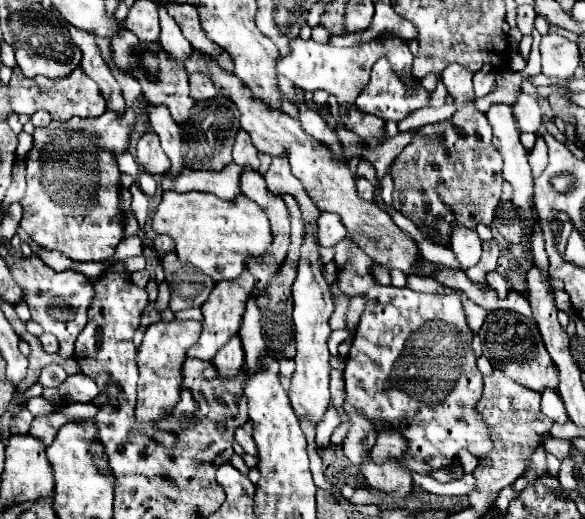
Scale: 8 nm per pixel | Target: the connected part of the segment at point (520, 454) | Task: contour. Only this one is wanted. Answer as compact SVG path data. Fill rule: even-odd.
M496 368L492 376L484 378L484 394L476 404L476 412L480 412L480 418L492 436L494 450L488 452L488 456L478 458L478 466L472 472L476 478L474 492L482 492L488 502L494 502L502 488L514 484L514 480L524 474L530 452L534 452L538 442L542 442L542 434L550 430L552 420L540 410L540 394L508 380L500 368Z

